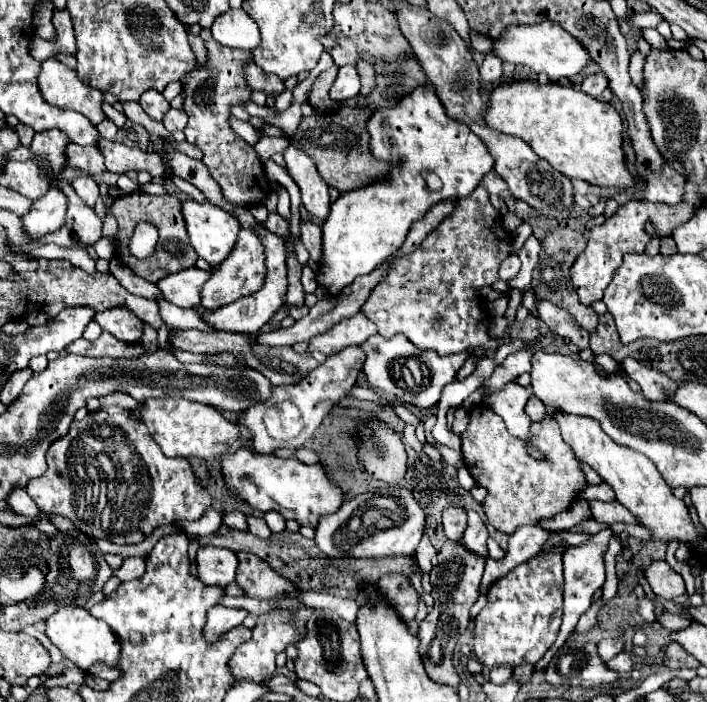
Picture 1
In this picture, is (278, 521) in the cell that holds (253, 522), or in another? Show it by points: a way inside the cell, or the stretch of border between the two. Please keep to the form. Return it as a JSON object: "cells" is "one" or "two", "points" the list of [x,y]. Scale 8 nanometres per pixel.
{"cells":"two","points":[[263,518],[264,521],[266,521],[266,523],[268,524],[268,527],[270,528],[270,531],[272,531],[272,533]]}

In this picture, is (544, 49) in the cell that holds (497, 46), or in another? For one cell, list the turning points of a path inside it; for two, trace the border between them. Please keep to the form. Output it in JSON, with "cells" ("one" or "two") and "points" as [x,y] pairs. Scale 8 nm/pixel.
{"cells":"one","points":[[521,46]]}

